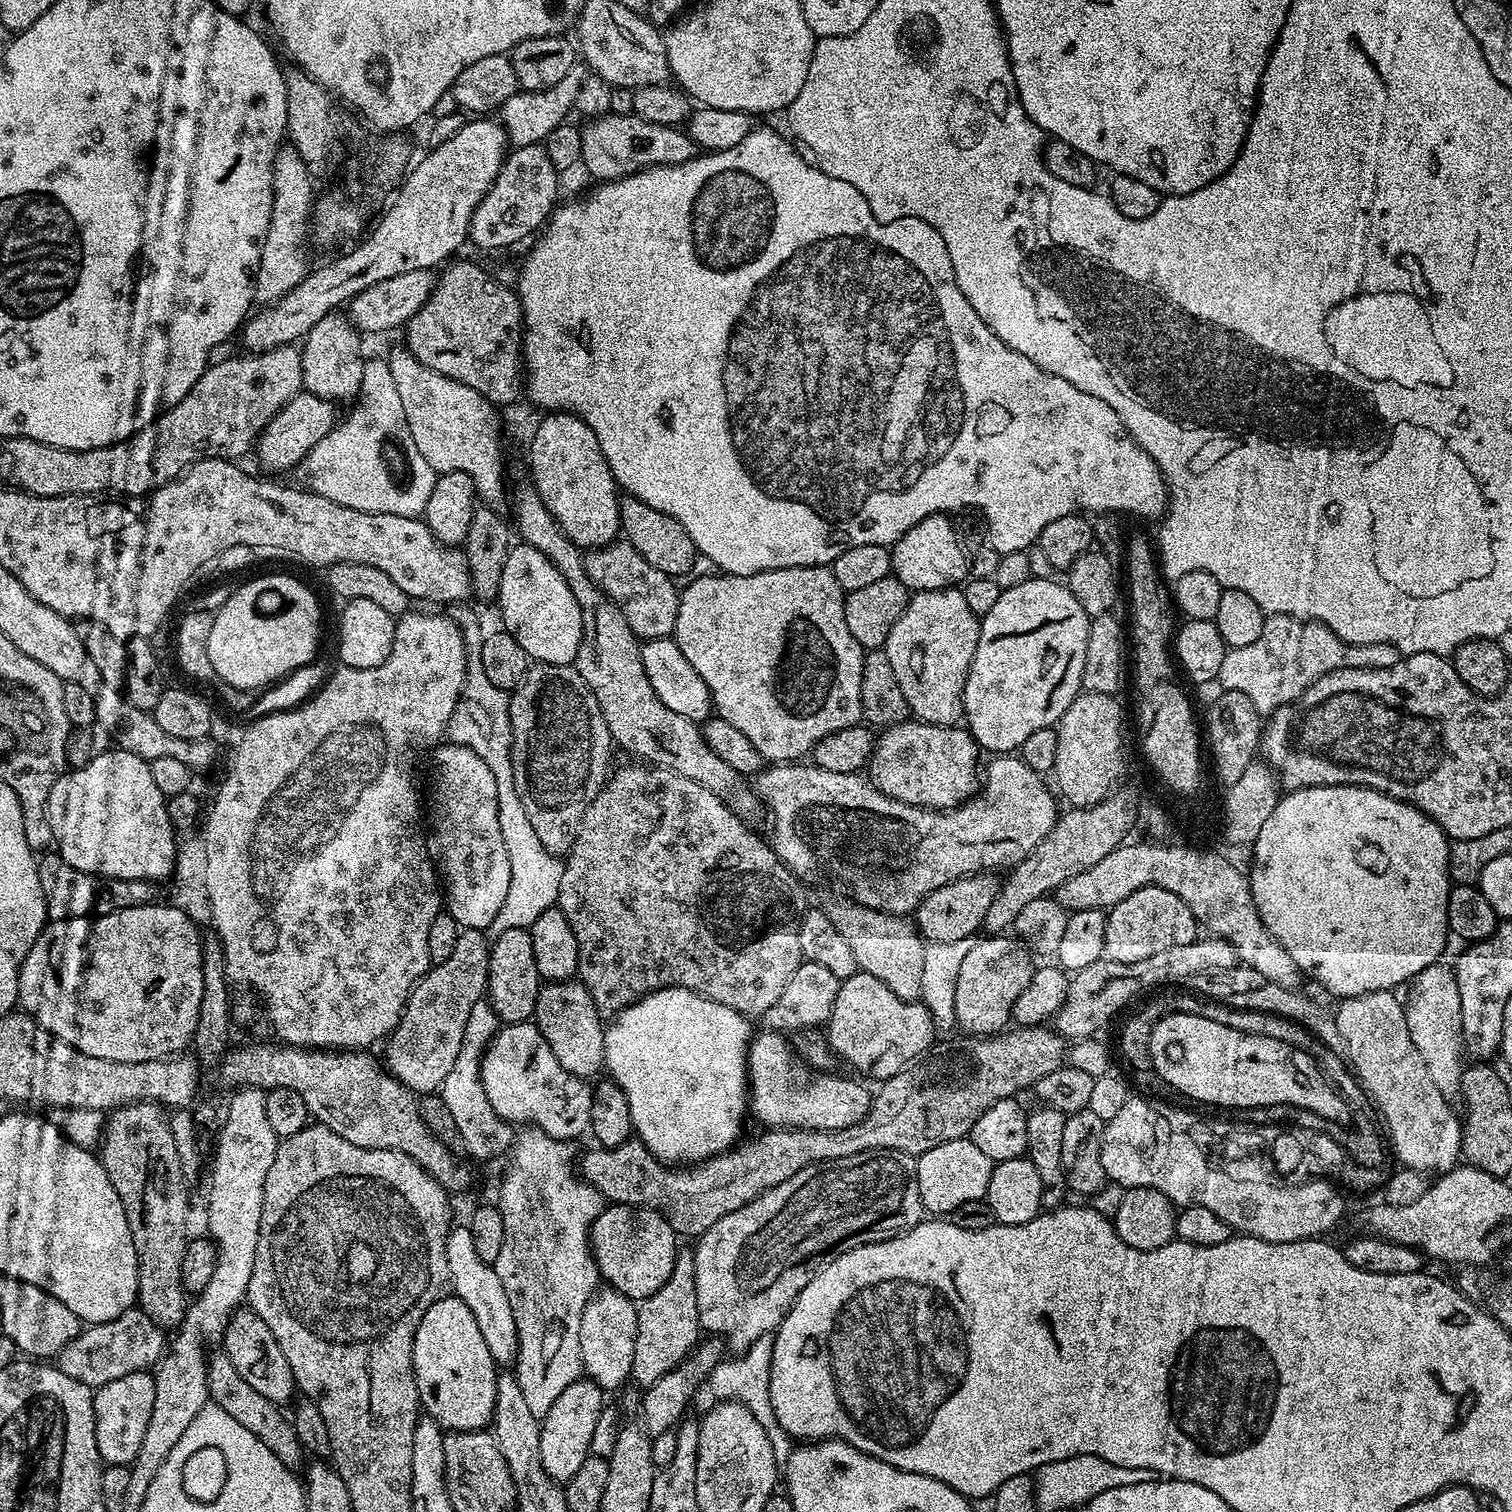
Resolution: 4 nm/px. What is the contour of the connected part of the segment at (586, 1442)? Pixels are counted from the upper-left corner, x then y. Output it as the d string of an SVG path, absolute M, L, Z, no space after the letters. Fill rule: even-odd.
M581 1378L562 1392L554 1406L540 1420L540 1453L542 1468L550 1479L563 1486L586 1462L590 1455L590 1437L594 1435L594 1426L598 1422L598 1414L606 1407L606 1394L594 1381Z

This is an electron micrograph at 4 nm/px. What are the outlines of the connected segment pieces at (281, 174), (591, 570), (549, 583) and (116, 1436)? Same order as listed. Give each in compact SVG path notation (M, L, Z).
M282 146L274 158L274 170L272 171L274 202L270 210L270 230L266 230L266 242L262 246L262 258L258 262L255 298L257 305L267 306L276 300L281 300L286 293L294 290L294 286L298 286L308 277L310 271L310 263L308 264L308 236L310 240L310 225L314 220L312 183L314 183L314 177L308 171L306 162L302 162L298 150L291 146Z
M617 538L604 548L594 548L583 553L584 569L590 574L590 582L598 586L612 599L612 604L622 610L622 618L641 641L671 637L676 630L680 593L671 576L662 574L634 546L623 538Z
M523 542L509 548L506 566L502 566L502 582L500 583L500 616L504 619L503 631L508 632L526 650L533 661L541 664L571 665L578 654L578 646L582 642L582 610L570 590L566 586L566 578L554 566L546 554L534 550Z
M145 1370L114 1378L114 1382L106 1382L106 1386L95 1389L92 1397L94 1434L98 1454L105 1465L131 1465L138 1450L142 1450L142 1438L146 1435L146 1426L150 1426L150 1413L154 1410L155 1381L155 1375Z

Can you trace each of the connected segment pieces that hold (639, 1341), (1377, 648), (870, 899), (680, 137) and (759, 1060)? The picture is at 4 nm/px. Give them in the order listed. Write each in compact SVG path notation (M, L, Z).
M677 1251L670 1278L666 1278L658 1294L650 1294L650 1298L639 1301L636 1313L638 1338L634 1338L631 1379L637 1380L639 1387L645 1389L658 1382L658 1378L662 1378L664 1374L670 1374L687 1356L691 1356L693 1348L701 1339L698 1298L694 1290L694 1258L691 1251Z
M1265 615L1262 634L1250 646L1228 648L1218 677L1221 689L1241 692L1261 714L1270 714L1294 702L1318 678L1343 668L1394 666L1402 654L1392 644L1347 644L1326 624L1295 620L1293 616Z
M1000 754L993 760L996 761L989 766L988 773L985 776L983 773L978 794L965 804L959 804L956 808L947 810L910 806L906 802L894 799L893 796L882 794L863 775L834 774L834 770L822 770L817 764L811 762L776 762L765 767L764 771L755 777L754 791L759 796L760 803L766 809L766 812L768 808L768 824L772 827L771 848L776 851L778 859L801 881L809 882L808 880L818 879L820 871L825 868L848 891L845 893L856 903L879 912L889 912L895 916L908 916L915 913L917 906L934 890L938 890L938 886L946 886L950 882L962 879L963 876L975 876L980 873L988 874L996 870L992 868L1011 869L1012 865L1025 860L1034 850L1034 846L1038 846L1038 842L1042 842L1042 838L1046 838L1046 834L1050 834L1050 830L1056 825L1058 815L1058 809L1056 809L1057 797L1051 787L1048 789L1044 785L1045 777L1041 773L1030 770L1030 766L1026 766L1026 762L1022 762L1019 755L1016 754Z
M597 116L587 121L588 125L580 128L582 167L593 176L593 181L607 182L609 180L620 180L639 172L642 168L657 168L663 164L681 164L687 160L693 160L698 155L696 143L688 137L687 131L679 127L658 126L654 122L646 122L637 116Z
M760 1030L755 1033L752 1037L751 1044L748 1045L748 1086L750 1089L750 1112L751 1115L756 1115L756 1120L760 1124L765 1124L763 1127L768 1130L775 1130L778 1128L817 1128L818 1130L842 1130L846 1126L854 1126L858 1122L862 1122L862 1118L866 1118L866 1114L870 1110L872 1105L873 1093L867 1092L862 1085L859 1084L861 1081L847 1080L844 1076L828 1076L827 1071L820 1070L813 1074L810 1071L809 1065L805 1064L800 1059L795 1047L791 1043L788 1044L783 1040L785 1038L779 1031Z

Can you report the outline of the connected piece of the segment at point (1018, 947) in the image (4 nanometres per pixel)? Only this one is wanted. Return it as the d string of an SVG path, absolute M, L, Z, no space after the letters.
M988 934L972 943L969 953L958 970L957 989L954 990L954 1014L956 1023L962 1029L973 1032L976 1038L987 1038L1009 1027L1014 1010L1014 1002L1018 1002L1018 994L1026 990L1036 969L1033 953L1025 947L1023 941L1008 934Z

